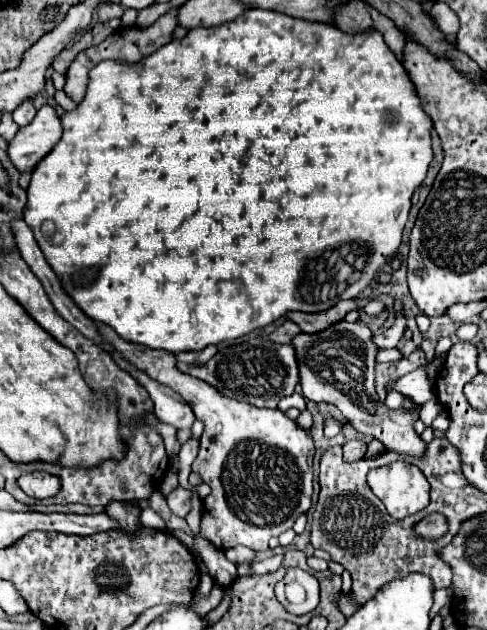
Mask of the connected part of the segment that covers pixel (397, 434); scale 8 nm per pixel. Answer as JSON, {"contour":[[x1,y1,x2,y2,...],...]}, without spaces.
{"contour":[[338,321,330,325,326,331,320,333,298,333,292,339,298,369,300,369,300,385,302,395,314,403,326,401,330,405,336,405,342,415,364,435,372,435,374,439,382,441,388,451,412,455,416,459,424,457,426,443,420,439,420,435,414,431,414,423,418,421,418,413,422,405,414,403,414,409,388,409,382,401,378,401,378,395,372,385,374,365,376,365,376,353,380,351,376,343,372,341,372,331,362,323,348,323]]}

